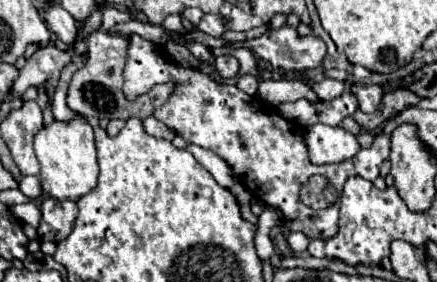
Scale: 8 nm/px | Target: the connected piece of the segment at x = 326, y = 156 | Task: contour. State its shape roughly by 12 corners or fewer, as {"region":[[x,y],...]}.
{"region":[[340,126],[306,130],[312,164],[338,164],[360,150]]}

